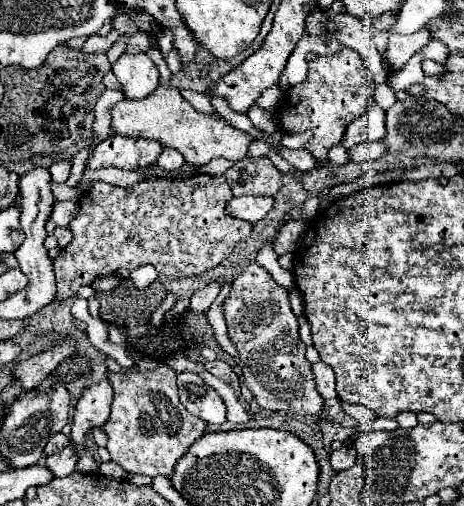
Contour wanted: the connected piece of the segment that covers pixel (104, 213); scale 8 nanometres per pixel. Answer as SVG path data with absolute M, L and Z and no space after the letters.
M198 174L190 178L180 178L180 180L150 178L132 188L118 188L112 184L96 182L92 190L82 196L80 212L70 224L70 230L74 236L72 242L54 260L54 272L56 272L56 284L58 284L56 298L64 300L64 298L76 296L80 286L90 286L94 278L114 274L118 268L132 270L144 264L152 264L158 270L158 274L164 274L170 278L186 278L186 276L196 276L218 266L224 258L230 256L230 250L234 250L238 240L248 236L252 230L248 222L226 214L224 206L230 198L232 198L232 192L228 190L228 184L224 182L224 178L208 176L208 174Z

